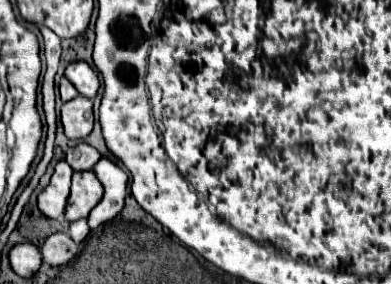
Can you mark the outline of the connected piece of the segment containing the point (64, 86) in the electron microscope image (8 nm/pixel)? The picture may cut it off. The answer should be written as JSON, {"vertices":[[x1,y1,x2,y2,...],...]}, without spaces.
{"vertices":[[62,77,62,79,60,79,58,89,60,89,60,97,62,97,62,101,64,101,64,103,66,103,66,101,70,101,70,99,74,99,74,97,78,97,78,91,74,89,74,85,72,85,66,77]]}

